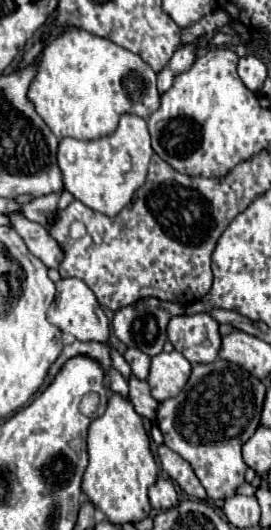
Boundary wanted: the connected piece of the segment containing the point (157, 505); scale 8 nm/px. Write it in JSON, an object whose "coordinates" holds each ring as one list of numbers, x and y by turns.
{"coordinates":[[158,479,150,487,150,503,154,509,170,509,178,503,178,493,170,479]]}

